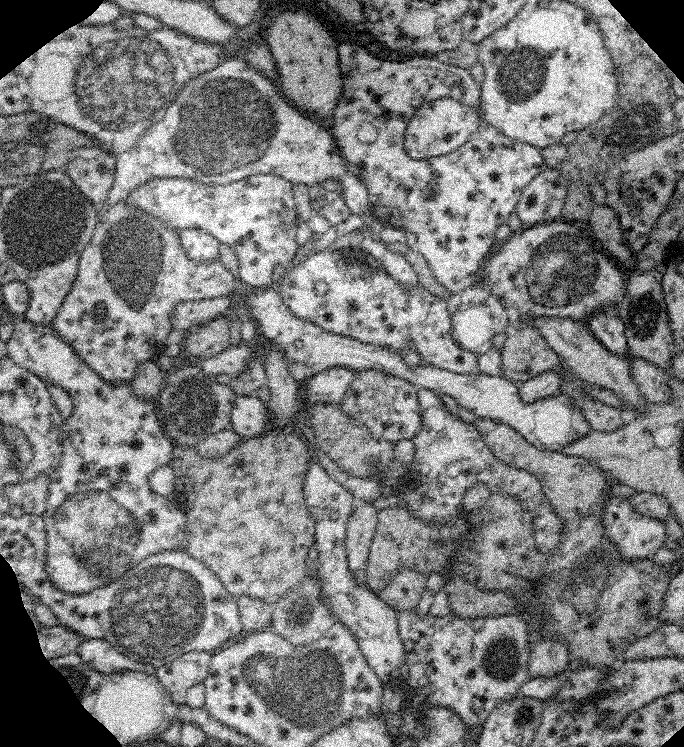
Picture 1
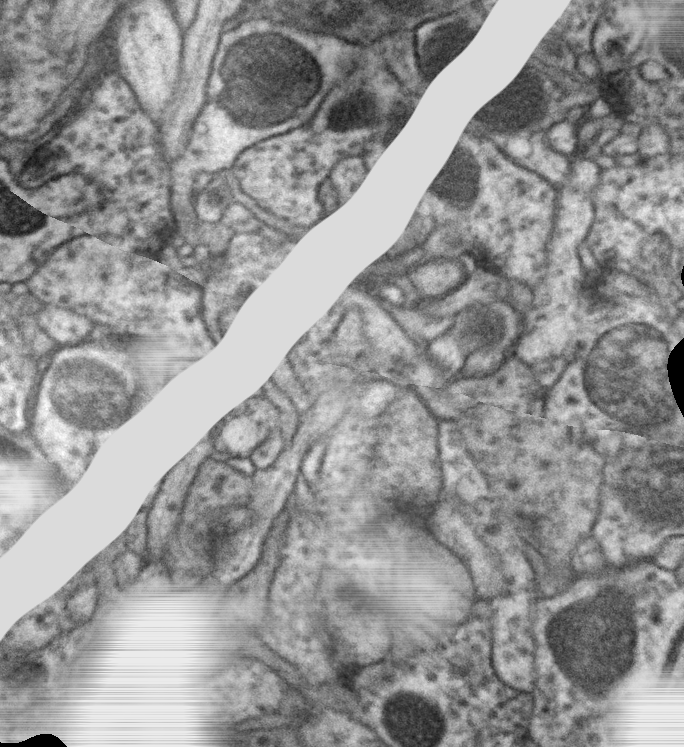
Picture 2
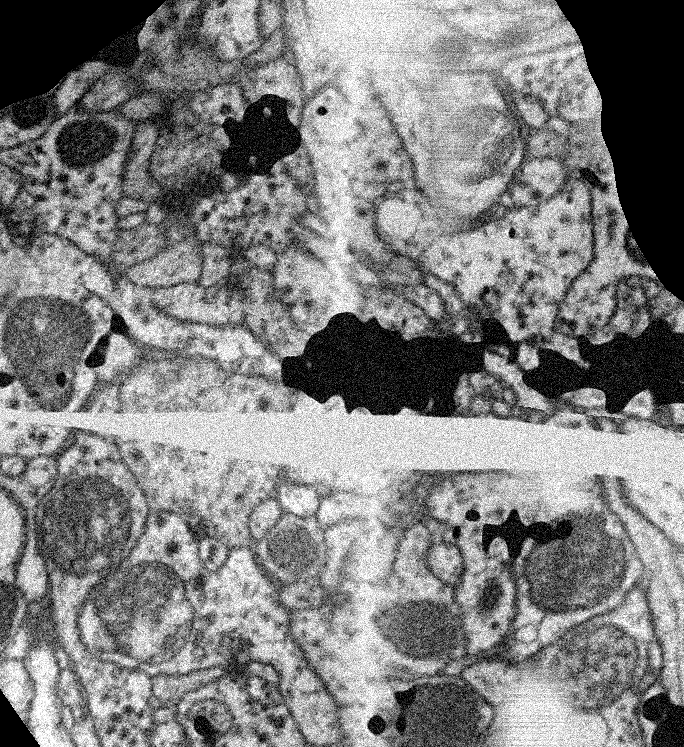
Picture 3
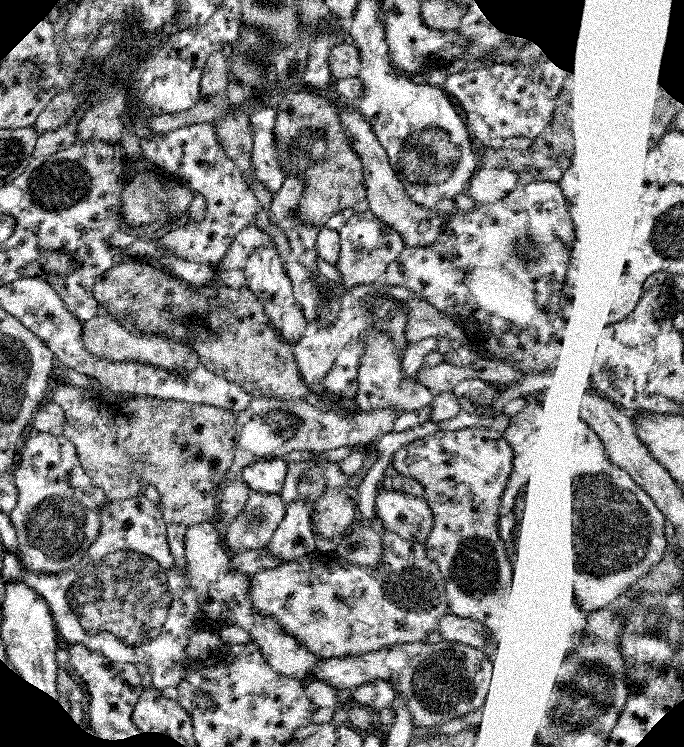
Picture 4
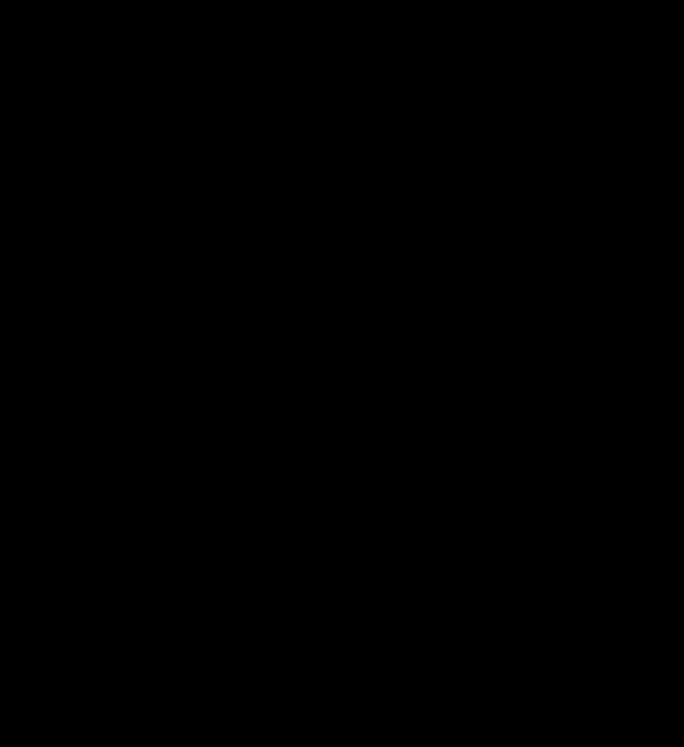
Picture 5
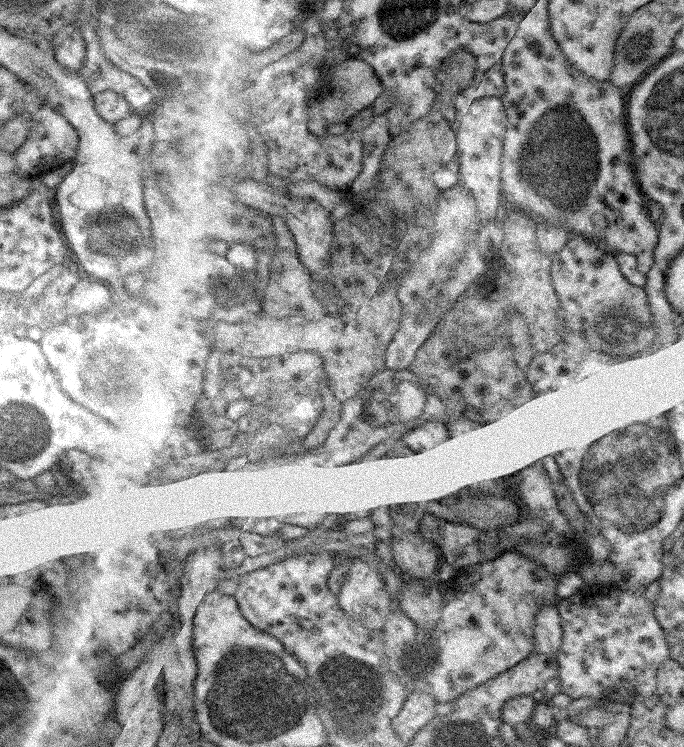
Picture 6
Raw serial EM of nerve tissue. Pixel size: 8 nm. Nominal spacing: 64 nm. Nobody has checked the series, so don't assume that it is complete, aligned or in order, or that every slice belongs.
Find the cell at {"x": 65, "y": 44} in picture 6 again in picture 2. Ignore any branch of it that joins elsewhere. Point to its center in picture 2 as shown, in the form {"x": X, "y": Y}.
{"x": 82, "y": 600}

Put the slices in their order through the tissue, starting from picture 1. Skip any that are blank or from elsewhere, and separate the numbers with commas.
1, 3, 2, 4, 6

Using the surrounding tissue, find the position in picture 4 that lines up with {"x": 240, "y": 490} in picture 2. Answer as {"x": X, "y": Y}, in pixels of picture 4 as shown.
{"x": 320, "y": 203}

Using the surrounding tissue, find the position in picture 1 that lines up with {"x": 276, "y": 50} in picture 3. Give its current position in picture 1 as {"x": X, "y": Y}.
{"x": 610, "y": 488}

